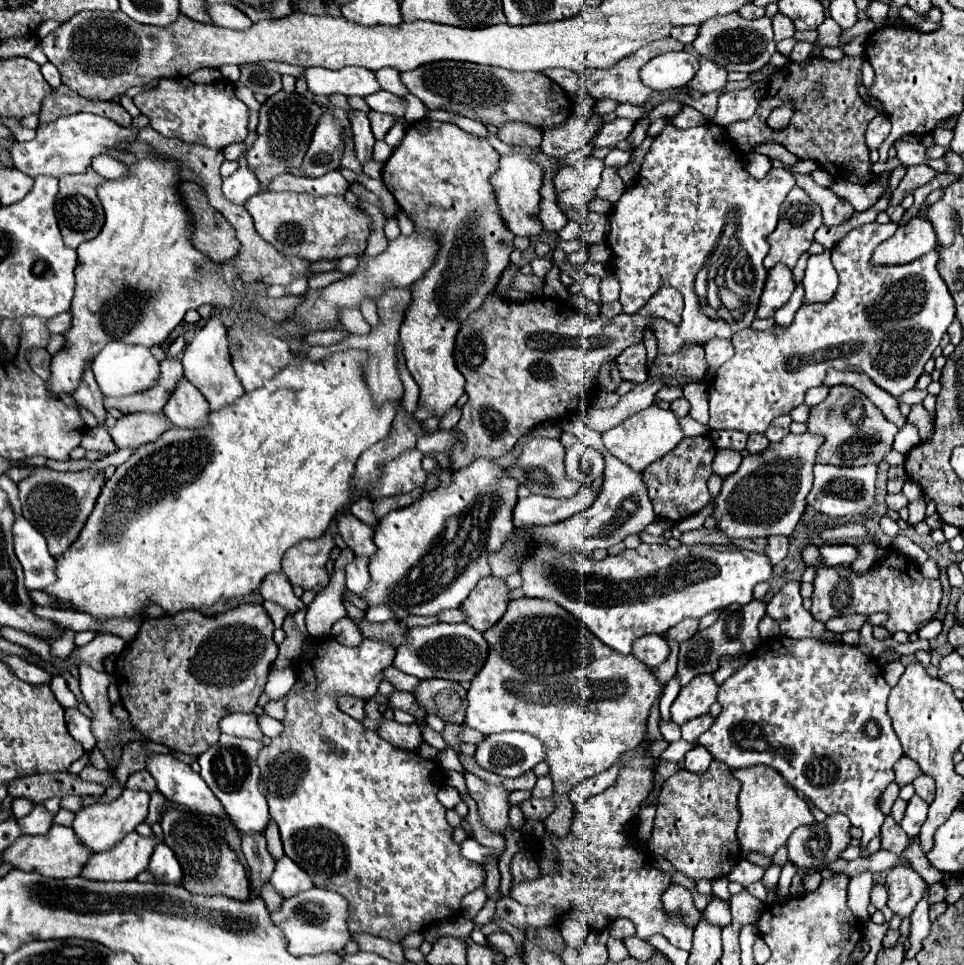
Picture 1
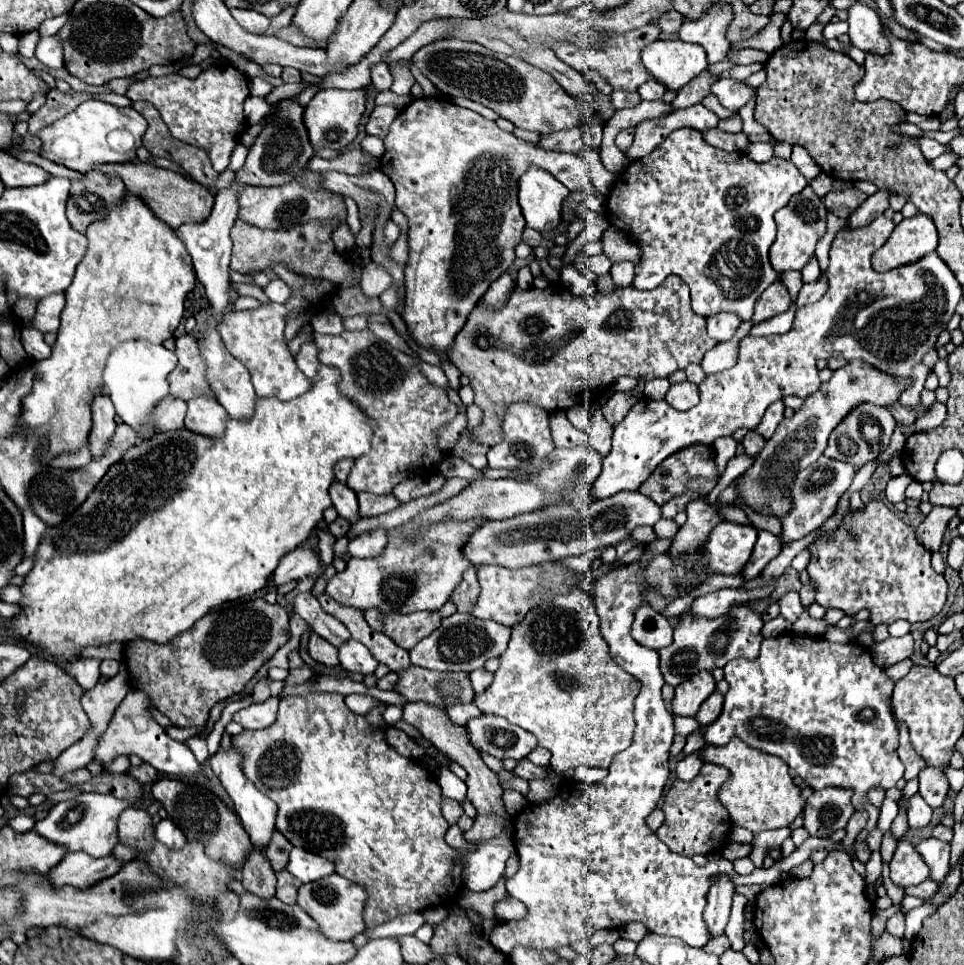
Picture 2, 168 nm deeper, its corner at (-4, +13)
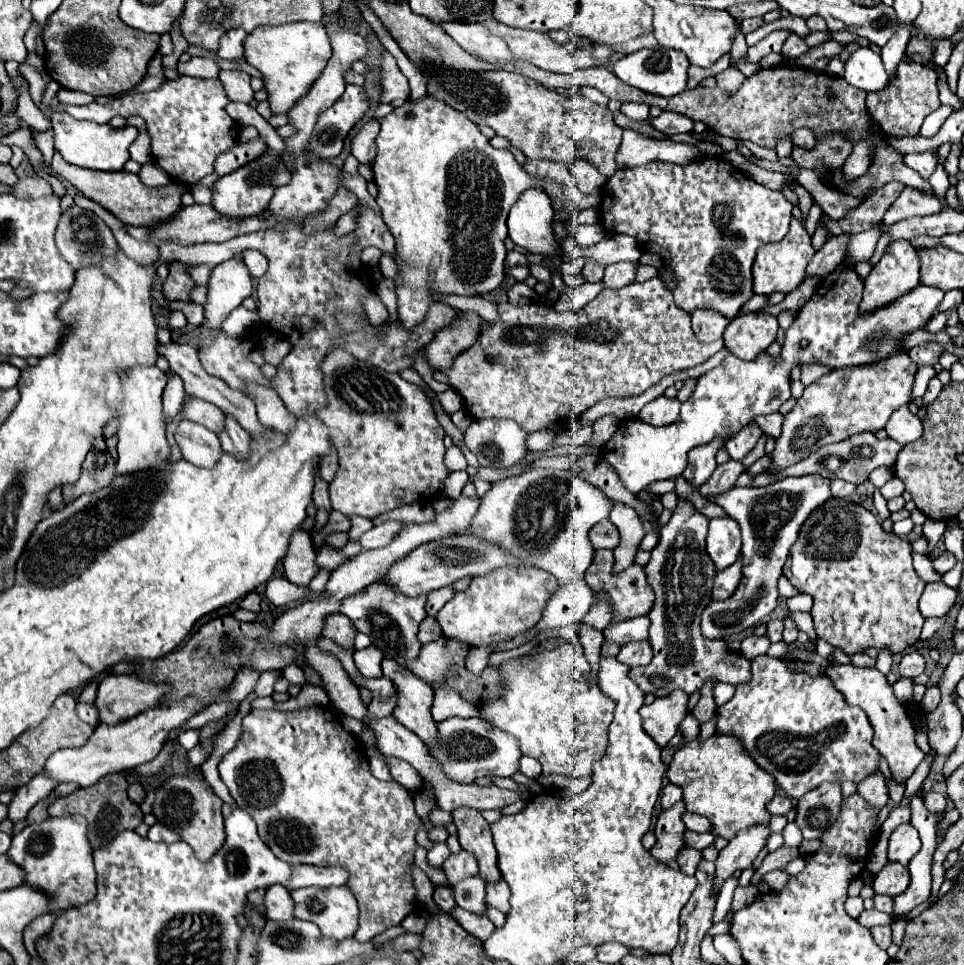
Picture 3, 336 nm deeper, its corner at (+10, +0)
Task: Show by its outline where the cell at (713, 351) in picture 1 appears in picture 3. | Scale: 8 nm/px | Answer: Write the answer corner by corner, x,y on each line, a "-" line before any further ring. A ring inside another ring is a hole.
698,310
692,314
692,328
694,336
700,342
714,342
724,336
724,330
730,320
726,320
722,314
712,310

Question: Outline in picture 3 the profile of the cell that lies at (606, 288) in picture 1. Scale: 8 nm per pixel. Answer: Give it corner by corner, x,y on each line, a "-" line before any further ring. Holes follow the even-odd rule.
618,262
618,264
610,264
604,270
604,288
624,288
626,284
634,282
634,274
636,274
636,264
630,262

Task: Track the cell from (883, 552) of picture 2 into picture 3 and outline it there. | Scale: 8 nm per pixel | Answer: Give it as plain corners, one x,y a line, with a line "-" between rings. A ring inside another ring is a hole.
830,498
824,506
808,516
796,544
790,550
784,576
794,588
798,588
798,592
806,592
814,598
814,608
810,614
814,618
818,638
842,648
850,656
868,646
890,646
894,654
904,652
920,638
920,630
926,620
918,610
924,582
912,568
910,542
898,538
894,532
886,532
872,512
862,506
854,506
850,500

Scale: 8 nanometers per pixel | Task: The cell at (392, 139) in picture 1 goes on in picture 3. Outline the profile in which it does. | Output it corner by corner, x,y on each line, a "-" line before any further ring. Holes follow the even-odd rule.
384,50
382,54
382,68
380,68
380,74
382,74
382,80
380,80
380,86
382,86
382,94
380,94
380,100
390,104
392,100
396,98
402,98
406,100
410,96
410,86
408,86
408,80
406,76
400,72
398,64
396,64
396,58

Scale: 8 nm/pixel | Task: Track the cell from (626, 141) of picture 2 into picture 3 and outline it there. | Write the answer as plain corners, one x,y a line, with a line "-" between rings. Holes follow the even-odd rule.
624,130
622,144
616,152
616,164
620,168
640,166
652,160
664,160
672,164
690,164
698,160
700,152
696,146
680,144
672,140
654,140
636,134
634,130

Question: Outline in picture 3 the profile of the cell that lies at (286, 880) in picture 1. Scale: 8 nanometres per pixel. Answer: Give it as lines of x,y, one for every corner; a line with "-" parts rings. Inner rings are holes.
292,866
292,878
290,884
286,886
290,892
298,890
298,888
306,888
306,886
320,886
320,888
328,888
328,886
342,886
346,882
348,874
342,868
334,868
334,866

